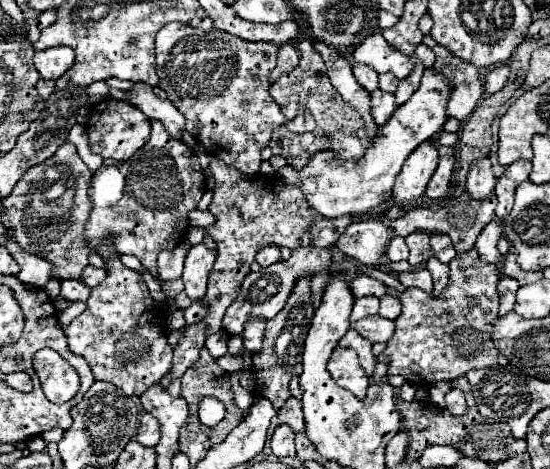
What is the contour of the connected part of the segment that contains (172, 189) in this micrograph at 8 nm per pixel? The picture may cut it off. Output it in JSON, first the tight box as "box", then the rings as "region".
{"box":[85,121,205,275],"region":[[[151,121],[151,125],[153,133],[149,141],[129,161],[101,167],[93,173],[93,211],[85,225],[85,235],[89,237],[89,247],[95,249],[111,231],[115,235],[113,245],[117,245],[117,251],[137,257],[153,275],[157,253],[173,249],[177,241],[185,239],[189,229],[187,213],[197,207],[205,193],[205,175],[197,155],[183,141],[169,137],[161,121]]]}

